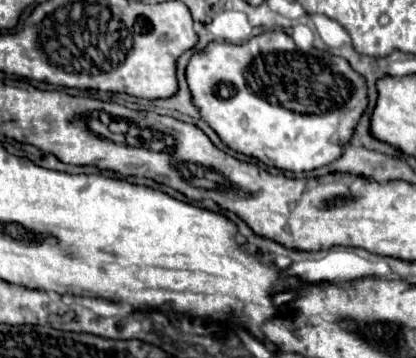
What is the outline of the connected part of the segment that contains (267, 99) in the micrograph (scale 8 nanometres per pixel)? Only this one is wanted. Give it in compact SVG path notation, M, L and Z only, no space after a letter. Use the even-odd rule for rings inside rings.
M263 32L251 38L247 44L227 44L213 42L203 52L197 52L187 66L187 82L193 94L195 106L201 110L203 120L221 136L221 140L245 156L253 156L267 166L277 166L279 170L303 172L321 168L345 150L349 144L359 118L363 116L369 94L367 82L357 74L345 58L331 56L317 48L301 52L291 36L285 32ZM217 84L231 86L231 98L223 100L215 94Z

